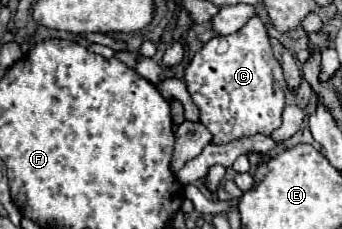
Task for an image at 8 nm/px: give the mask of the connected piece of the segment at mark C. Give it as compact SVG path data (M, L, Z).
M253 16L241 30L229 36L215 36L209 42L205 42L201 50L193 54L193 60L185 68L183 82L201 112L199 122L205 124L207 130L213 134L213 140L211 140L213 144L229 144L237 138L253 136L253 134L271 134L281 126L287 82L283 76L281 64L275 60L271 52L267 28L259 16Z

